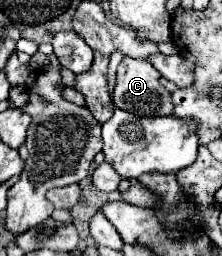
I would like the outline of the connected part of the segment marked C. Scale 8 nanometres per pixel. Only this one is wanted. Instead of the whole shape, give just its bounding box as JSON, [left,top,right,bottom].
[113,56,173,116]

